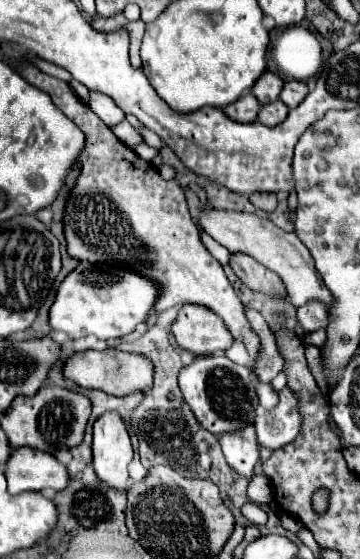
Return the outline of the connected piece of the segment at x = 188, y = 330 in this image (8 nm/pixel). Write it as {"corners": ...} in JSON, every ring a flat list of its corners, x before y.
{"corners":[[186,304,178,310,178,318,172,324,172,334,180,348,196,356,224,352,234,342,222,318,210,314,210,310,206,310,204,306,194,304]]}

